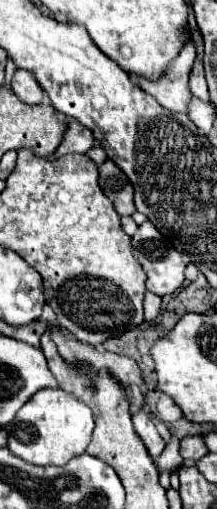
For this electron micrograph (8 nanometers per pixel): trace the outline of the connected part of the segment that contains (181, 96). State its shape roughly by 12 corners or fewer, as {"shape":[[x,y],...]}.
{"shape":[[190,41],[158,81],[140,87],[164,109],[186,111],[188,75],[196,57]]}

